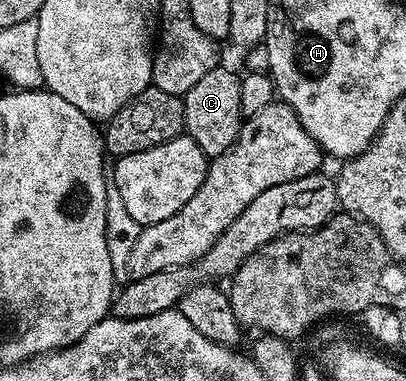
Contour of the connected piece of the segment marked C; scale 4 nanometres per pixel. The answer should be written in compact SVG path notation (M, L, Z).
M224 68L210 71L210 75L206 75L195 87L190 87L190 91L186 91L182 98L187 136L198 143L200 150L209 159L222 155L237 141L240 127L246 120L240 98L241 78Z

